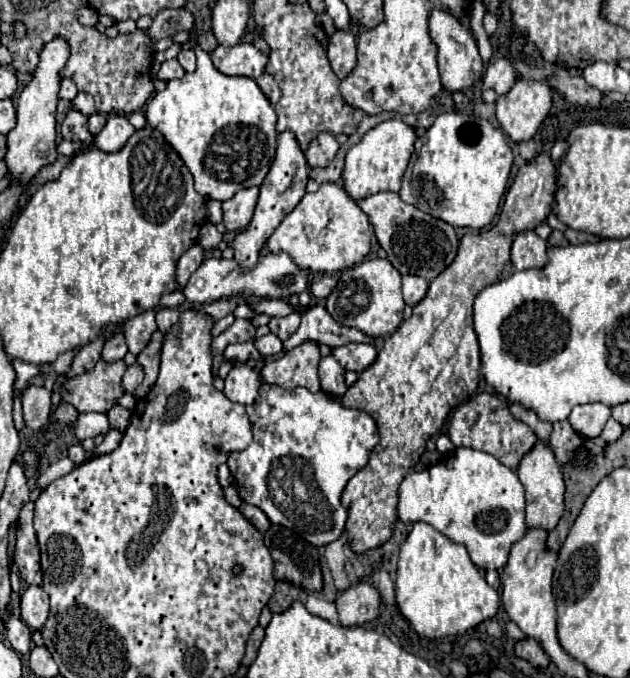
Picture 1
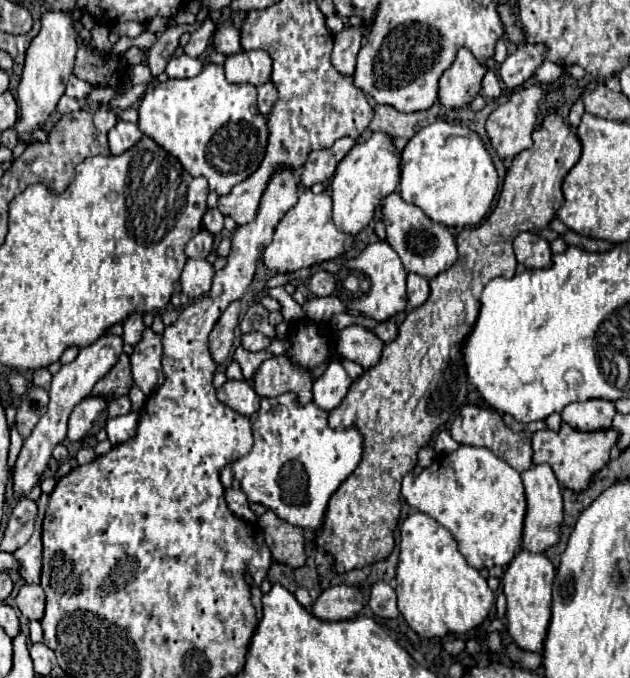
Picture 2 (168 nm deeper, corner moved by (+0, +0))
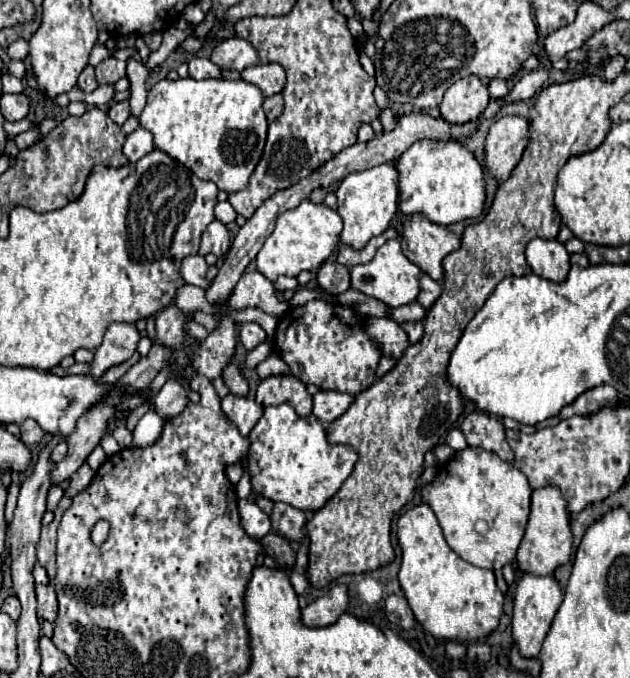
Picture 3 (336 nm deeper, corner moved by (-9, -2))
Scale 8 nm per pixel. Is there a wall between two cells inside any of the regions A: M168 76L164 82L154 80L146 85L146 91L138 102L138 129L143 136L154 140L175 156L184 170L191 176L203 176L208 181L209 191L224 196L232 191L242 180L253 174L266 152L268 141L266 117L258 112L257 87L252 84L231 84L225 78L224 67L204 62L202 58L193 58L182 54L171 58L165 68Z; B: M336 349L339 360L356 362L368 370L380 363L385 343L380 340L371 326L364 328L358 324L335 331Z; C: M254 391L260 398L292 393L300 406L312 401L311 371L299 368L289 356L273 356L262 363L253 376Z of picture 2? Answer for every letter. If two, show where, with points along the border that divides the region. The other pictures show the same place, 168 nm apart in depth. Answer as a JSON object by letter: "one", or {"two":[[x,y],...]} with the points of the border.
{"A":{"two":[[204,62],[201,70],[192,77],[168,77]]},"B":"one","C":"one"}

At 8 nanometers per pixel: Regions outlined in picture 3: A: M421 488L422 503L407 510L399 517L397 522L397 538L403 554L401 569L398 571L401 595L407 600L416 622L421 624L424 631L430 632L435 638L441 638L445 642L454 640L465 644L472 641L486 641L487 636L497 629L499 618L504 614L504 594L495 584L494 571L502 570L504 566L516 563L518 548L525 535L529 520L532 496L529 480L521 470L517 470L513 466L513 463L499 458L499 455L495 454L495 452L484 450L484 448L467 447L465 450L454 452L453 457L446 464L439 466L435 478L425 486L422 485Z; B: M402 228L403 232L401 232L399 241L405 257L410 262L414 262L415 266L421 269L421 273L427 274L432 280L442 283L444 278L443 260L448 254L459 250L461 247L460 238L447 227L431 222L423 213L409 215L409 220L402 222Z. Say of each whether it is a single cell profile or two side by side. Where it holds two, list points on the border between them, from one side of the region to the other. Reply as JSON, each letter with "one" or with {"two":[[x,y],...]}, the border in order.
{"A":{"two":[[422,503],[430,508],[442,529],[446,543],[460,557],[493,571]]},"B":"one"}

